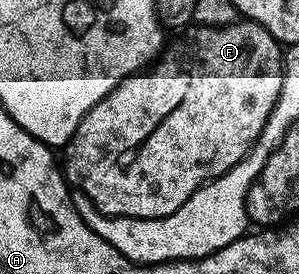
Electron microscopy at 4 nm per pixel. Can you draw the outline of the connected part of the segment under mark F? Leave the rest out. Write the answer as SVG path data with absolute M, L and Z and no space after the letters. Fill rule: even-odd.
M247 18L237 19L235 24L227 24L225 28L205 28L192 26L188 33L176 45L165 47L162 55L147 70L141 70L134 76L127 76L102 102L98 102L78 122L78 130L74 130L71 141L62 149L62 171L65 180L75 191L86 194L90 202L102 214L107 216L125 216L126 218L162 218L166 214L174 214L178 206L208 183L208 181L226 174L254 145L262 134L270 114L276 109L278 94L282 90L282 45L271 36L263 26Z

